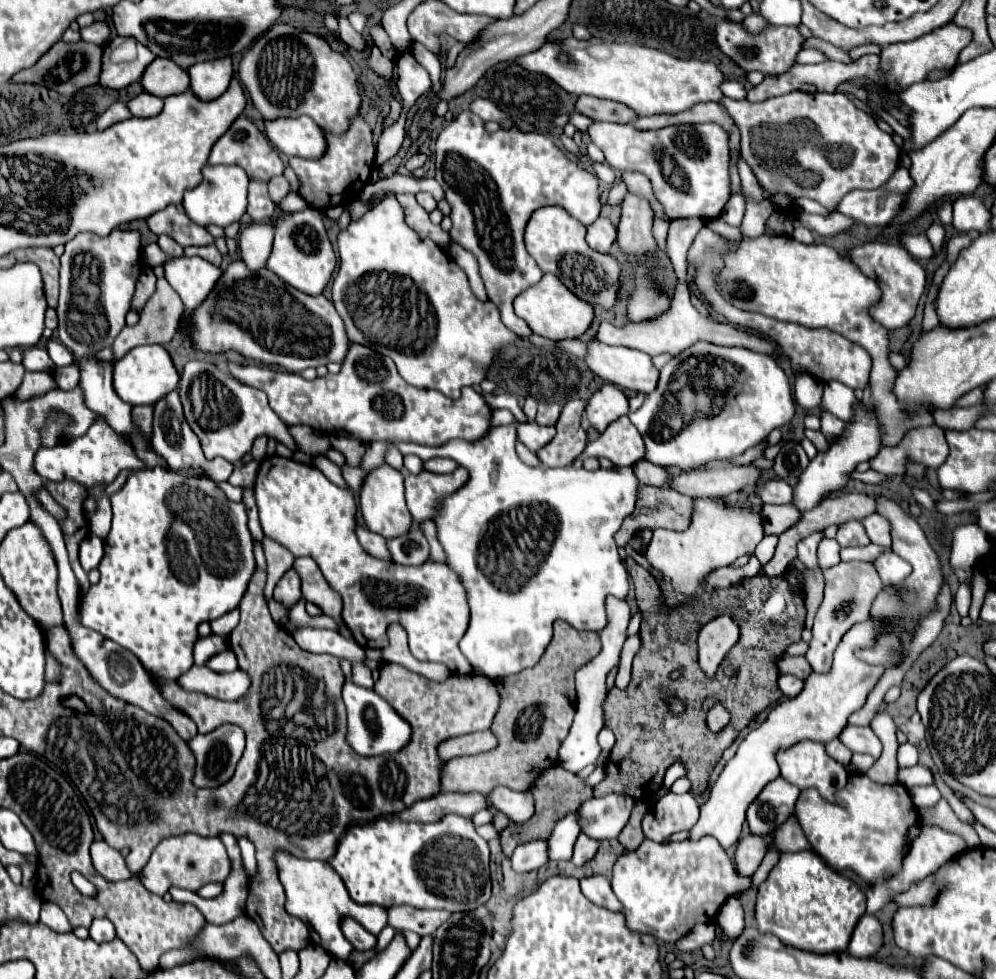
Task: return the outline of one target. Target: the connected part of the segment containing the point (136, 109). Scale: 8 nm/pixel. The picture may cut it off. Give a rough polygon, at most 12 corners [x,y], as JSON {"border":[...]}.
{"border":[[142,92],[128,102],[132,116],[152,118],[162,100]]}

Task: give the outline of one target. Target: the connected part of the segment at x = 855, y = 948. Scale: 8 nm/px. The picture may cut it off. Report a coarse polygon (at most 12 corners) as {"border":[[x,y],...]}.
{"border":[[864,914],[854,928],[848,952],[874,956],[882,946],[882,926]]}

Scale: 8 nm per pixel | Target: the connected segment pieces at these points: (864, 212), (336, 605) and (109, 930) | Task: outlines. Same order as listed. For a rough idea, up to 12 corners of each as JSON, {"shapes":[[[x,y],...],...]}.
{"shapes":[[[900,166],[886,188],[852,190],[836,212],[858,226],[880,228],[910,190]],[[312,558],[292,566],[302,580],[302,596],[338,622],[350,638],[342,620],[342,600]],[[106,918],[92,920],[90,938],[108,942],[116,936]]]}

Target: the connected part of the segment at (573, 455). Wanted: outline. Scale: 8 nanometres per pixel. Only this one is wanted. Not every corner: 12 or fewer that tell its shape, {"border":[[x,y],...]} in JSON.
{"border":[[584,400],[564,404],[542,466],[570,466],[586,448]]}

